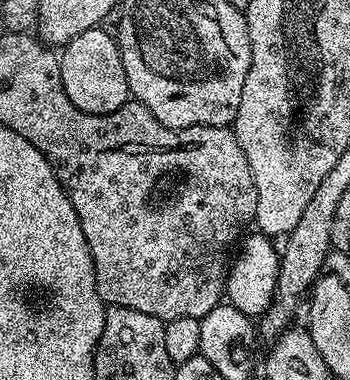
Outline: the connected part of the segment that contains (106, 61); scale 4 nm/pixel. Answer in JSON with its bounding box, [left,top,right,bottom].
[59,28,129,114]

